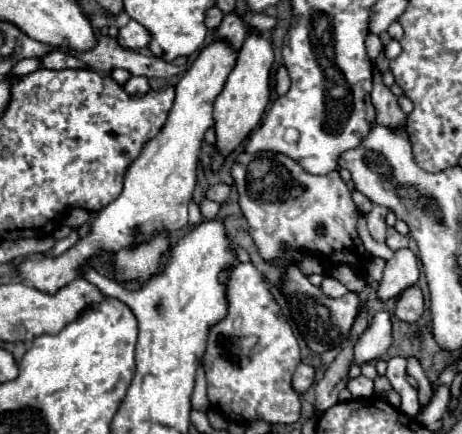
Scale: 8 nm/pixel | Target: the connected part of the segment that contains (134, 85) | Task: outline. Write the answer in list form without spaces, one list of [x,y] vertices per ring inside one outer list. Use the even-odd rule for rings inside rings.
[[[130,77],[124,89],[128,95],[146,95],[150,91],[150,85],[146,77]]]

